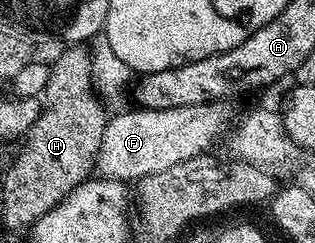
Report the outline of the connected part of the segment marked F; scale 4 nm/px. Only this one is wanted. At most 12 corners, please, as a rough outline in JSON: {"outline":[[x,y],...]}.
{"outline":[[229,101],[133,108],[107,121],[103,178],[139,178],[206,149]]}

